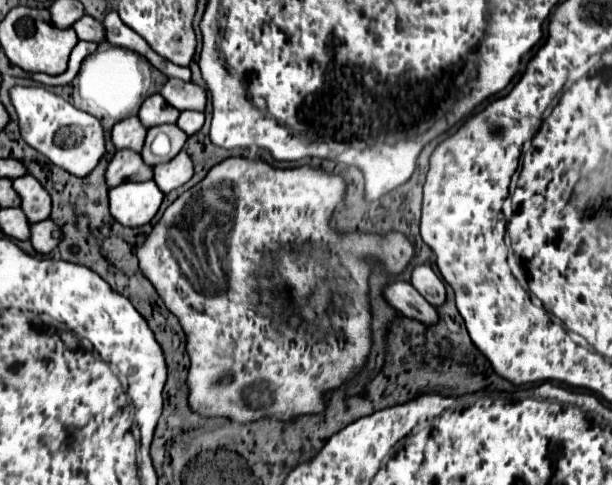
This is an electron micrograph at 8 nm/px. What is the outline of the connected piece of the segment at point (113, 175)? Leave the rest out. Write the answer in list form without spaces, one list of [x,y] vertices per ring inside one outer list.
[[[120,150],[114,154],[108,170],[106,170],[106,182],[110,188],[122,184],[122,182],[146,182],[152,180],[154,168],[144,164],[142,156],[130,150]]]

